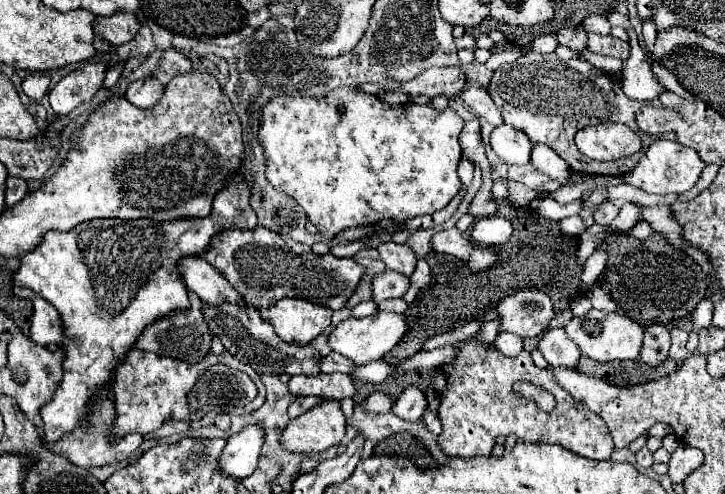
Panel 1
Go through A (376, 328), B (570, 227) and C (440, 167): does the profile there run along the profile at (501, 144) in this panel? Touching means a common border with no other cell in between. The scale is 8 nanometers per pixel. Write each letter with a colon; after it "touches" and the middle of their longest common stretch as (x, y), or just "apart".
A: apart
B: apart
C: apart

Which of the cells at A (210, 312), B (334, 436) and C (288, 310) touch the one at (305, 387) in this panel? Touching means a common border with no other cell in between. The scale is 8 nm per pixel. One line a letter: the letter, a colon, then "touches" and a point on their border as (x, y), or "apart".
A: touches (306, 375)
B: touches (331, 398)
C: apart

